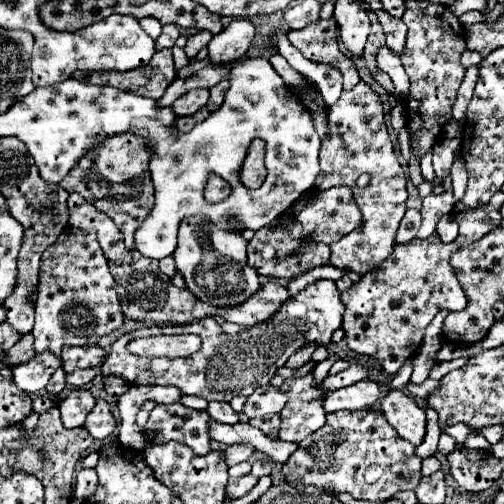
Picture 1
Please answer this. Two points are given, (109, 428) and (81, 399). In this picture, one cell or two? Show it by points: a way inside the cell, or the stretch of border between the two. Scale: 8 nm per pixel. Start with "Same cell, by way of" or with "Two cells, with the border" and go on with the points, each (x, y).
Two cells, with the border (84, 426), (84, 422), (86, 421), (87, 415), (89, 415), (89, 413), (91, 413), (91, 411), (93, 410), (93, 407), (96, 405), (96, 401)

